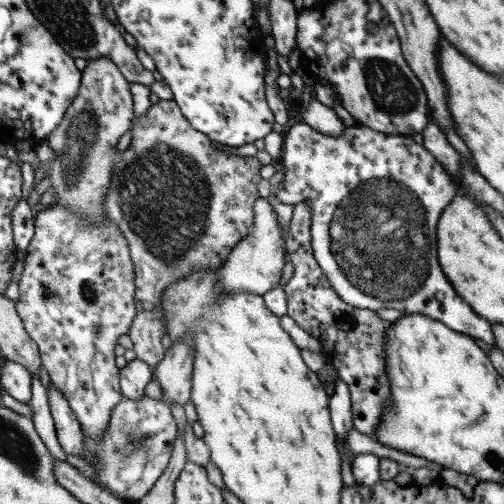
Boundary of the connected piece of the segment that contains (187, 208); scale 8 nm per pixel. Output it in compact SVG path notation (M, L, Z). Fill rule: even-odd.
M174 98L151 104L145 114L134 119L131 132L130 145L122 152L114 168L112 183L104 196L104 203L110 220L118 224L130 242L135 265L138 317L127 335L136 359L152 366L153 377L146 386L146 394L151 398L163 399L163 389L154 376L154 370L166 358L167 353L161 342L167 330L167 323L163 319L163 297L170 292L172 286L185 282L198 273L198 270L219 269L233 249L251 234L255 224L255 202L260 197L259 170L263 164L257 157L227 153L215 147L211 138L203 131L195 130Z

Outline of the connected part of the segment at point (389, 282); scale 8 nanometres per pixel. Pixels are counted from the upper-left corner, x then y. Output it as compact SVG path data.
M296 119L286 128L284 132L283 154L278 160L278 166L284 167L284 179L282 180L283 189L277 191L277 198L285 204L296 205L300 202L310 202L311 206L311 246L313 246L313 255L316 262L323 270L326 278L330 282L331 288L337 292L342 302L349 306L359 309L368 309L377 311L379 309L395 309L407 314L419 314L423 317L431 318L441 322L447 328L461 333L475 340L484 347L495 347L491 325L485 322L472 312L471 308L463 302L462 298L455 294L455 290L451 288L447 278L443 275L443 271L439 266L436 257L436 224L439 215L447 203L459 193L459 190L452 185L450 175L444 170L440 162L423 146L415 143L411 136L383 134L375 132L366 126L359 125L357 122L353 125L345 127L340 135L325 136L317 132L313 127Z

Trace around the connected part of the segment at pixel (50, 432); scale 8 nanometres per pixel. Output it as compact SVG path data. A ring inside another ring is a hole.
M33 374L33 388L31 388L31 392L33 392L31 402L26 402L26 404L32 410L32 417L30 418L33 420L35 428L37 428L37 434L41 436L41 440L47 446L47 451L49 451L55 461L66 461L64 451L61 450L57 438L56 426L50 411L47 392L41 385L37 374Z

